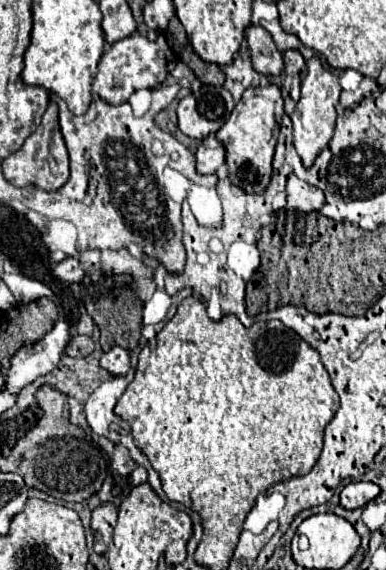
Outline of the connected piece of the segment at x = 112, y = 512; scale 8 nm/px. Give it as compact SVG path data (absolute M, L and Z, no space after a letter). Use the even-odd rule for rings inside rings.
M101 504L99 508L93 510L93 518L91 518L91 528L95 532L93 550L97 554L105 554L107 552L107 546L113 540L115 520L117 520L117 508L113 504Z

